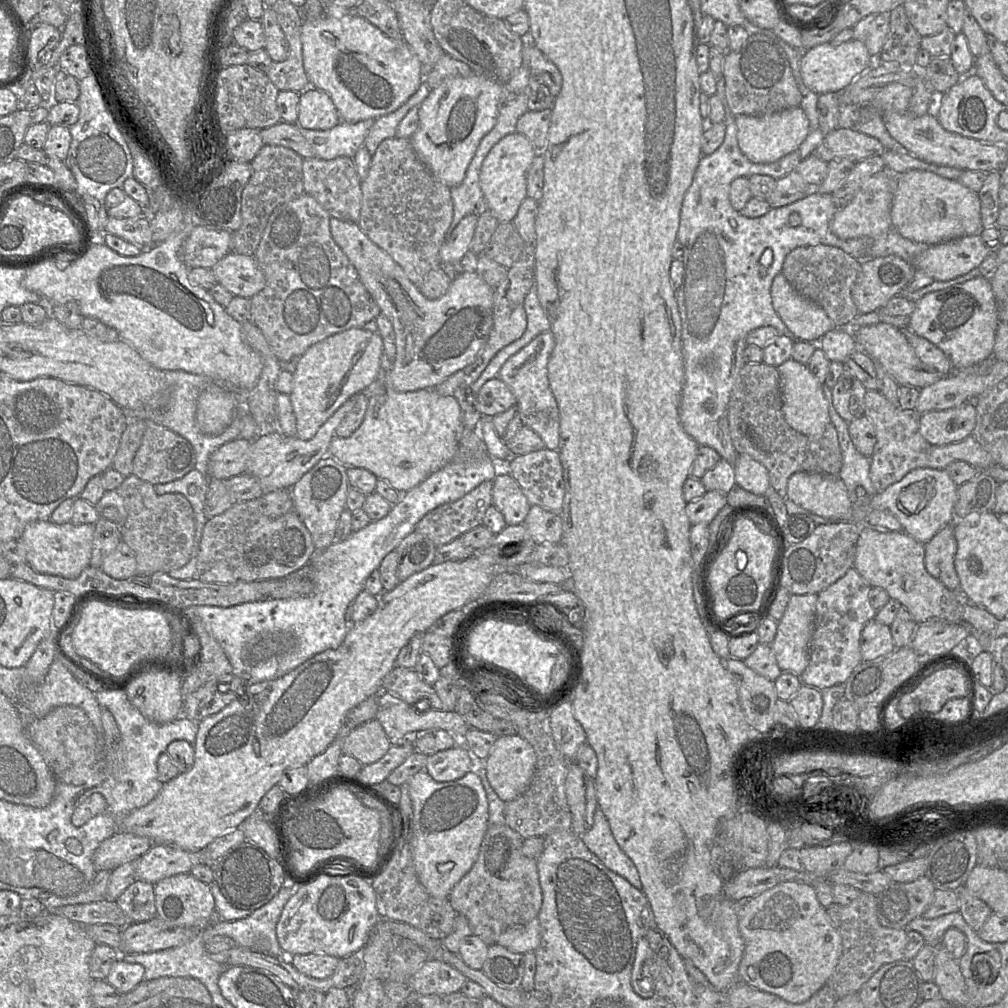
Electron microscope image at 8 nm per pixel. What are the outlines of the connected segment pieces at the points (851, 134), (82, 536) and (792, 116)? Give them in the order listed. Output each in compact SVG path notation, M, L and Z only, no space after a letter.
M837 128L826 134L813 155L829 163L847 158L858 162L870 157L881 156L886 148L874 137L855 128Z
M50 519L30 522L19 539L24 544L26 563L39 573L77 578L90 565L94 524L56 524Z
M800 106L766 115L739 115L735 117L735 123L741 152L756 164L773 163L797 151L810 132L808 117Z

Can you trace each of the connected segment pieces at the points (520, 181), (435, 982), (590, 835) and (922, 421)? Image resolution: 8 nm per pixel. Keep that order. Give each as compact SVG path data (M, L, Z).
M514 132L500 139L483 160L479 183L483 192L483 207L501 222L512 222L521 202L527 197L526 173L536 156L536 149L522 134Z
M430 958L411 978L411 987L421 995L448 995L460 992L467 980L456 968Z
M598 802L593 825L581 836L581 840L608 869L625 878L635 888L642 890L638 870L617 844L604 813L598 807Z
M966 401L957 407L925 412L918 417L919 431L931 445L959 442L969 435L976 423L976 407Z

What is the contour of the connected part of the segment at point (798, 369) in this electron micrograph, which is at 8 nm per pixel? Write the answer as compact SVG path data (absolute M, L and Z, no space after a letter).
M792 358L777 367L782 398L782 413L791 428L806 436L821 436L831 423L829 405L823 392L823 384L811 373L807 365Z

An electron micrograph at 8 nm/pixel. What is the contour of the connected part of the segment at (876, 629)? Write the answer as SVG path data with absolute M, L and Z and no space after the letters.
M876 619L870 620L860 637L860 651L863 661L874 660L888 655L896 649L890 626Z

